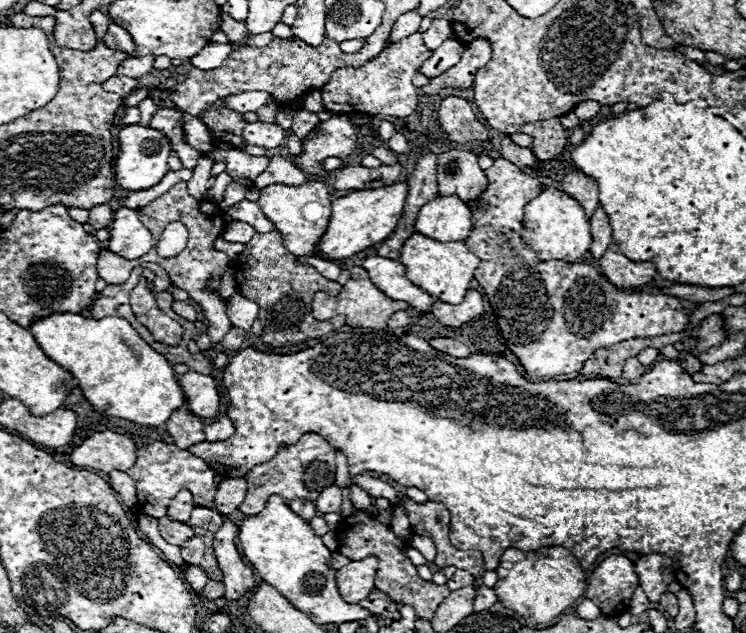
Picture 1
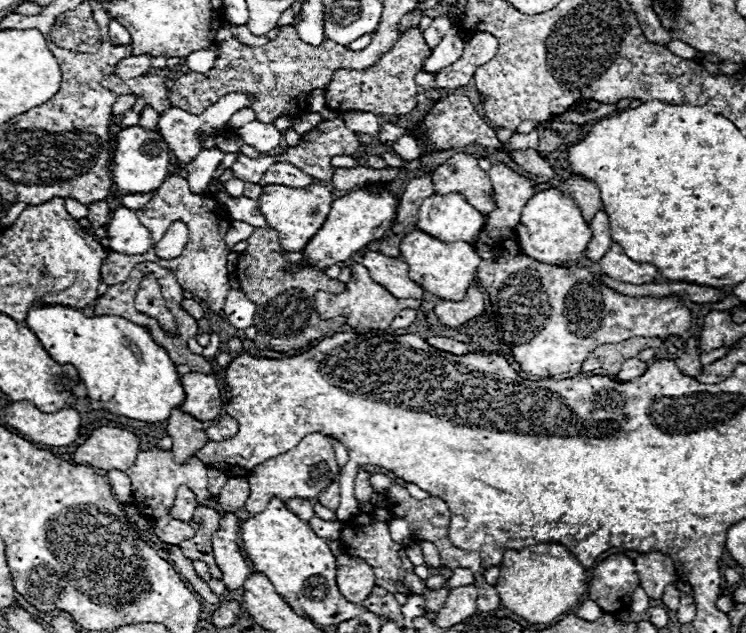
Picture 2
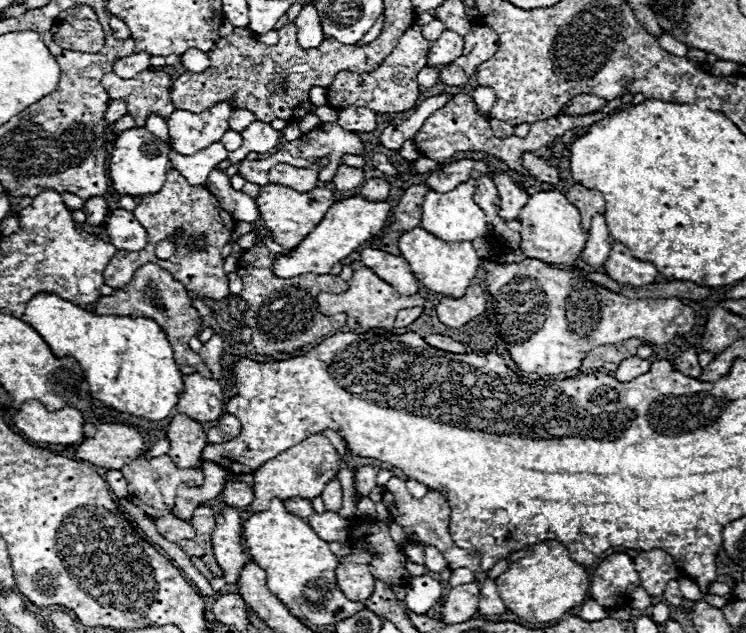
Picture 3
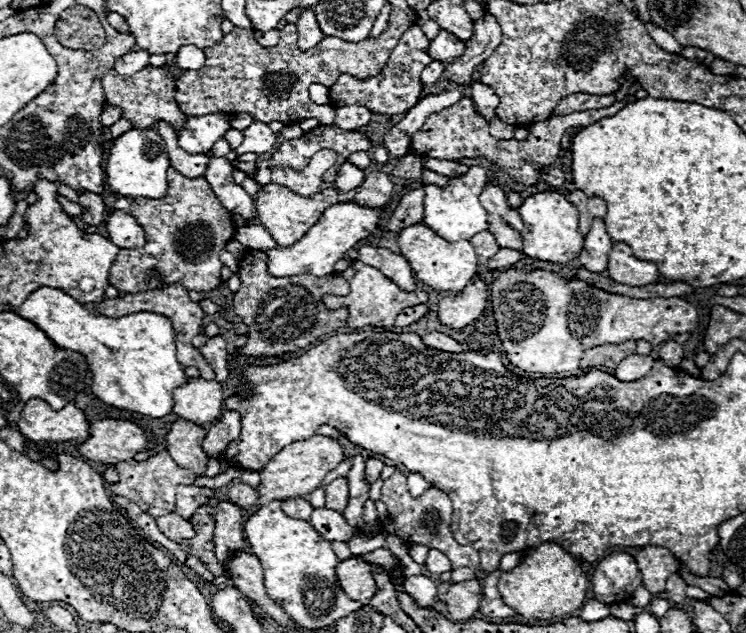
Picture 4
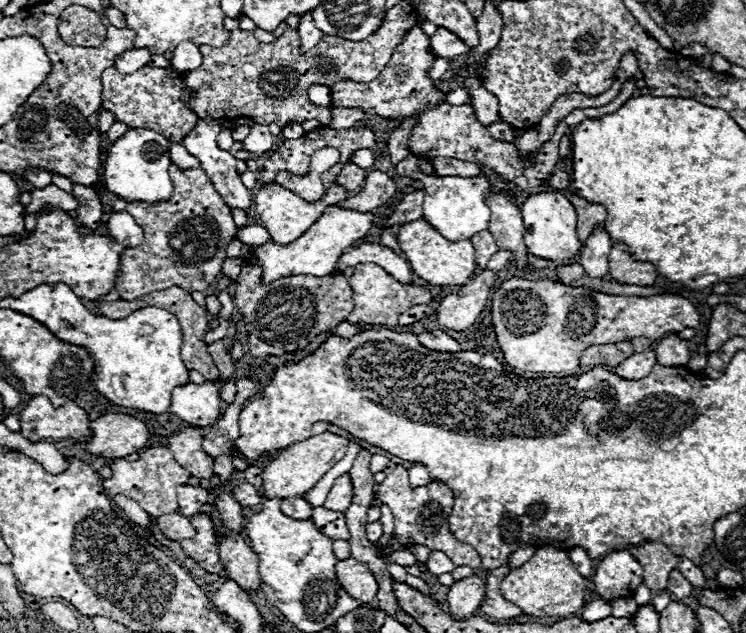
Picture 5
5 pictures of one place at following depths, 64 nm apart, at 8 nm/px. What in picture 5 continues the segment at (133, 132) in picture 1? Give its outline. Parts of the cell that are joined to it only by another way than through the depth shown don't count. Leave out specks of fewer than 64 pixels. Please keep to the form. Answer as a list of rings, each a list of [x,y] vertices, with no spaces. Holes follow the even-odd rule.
[[[130,128],[124,136],[120,136],[106,158],[104,164],[104,184],[106,188],[116,194],[118,198],[124,198],[128,202],[142,200],[142,202],[160,202],[168,200],[174,192],[172,180],[168,176],[170,168],[170,154],[168,154],[168,140],[146,128]]]

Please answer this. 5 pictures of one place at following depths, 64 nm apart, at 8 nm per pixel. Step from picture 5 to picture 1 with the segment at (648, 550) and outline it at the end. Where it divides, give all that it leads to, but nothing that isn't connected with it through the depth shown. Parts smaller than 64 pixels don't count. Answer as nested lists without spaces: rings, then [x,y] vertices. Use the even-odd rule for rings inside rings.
[[[660,554],[640,556],[634,562],[634,572],[640,580],[640,588],[646,592],[650,602],[658,602],[660,596],[666,592],[666,586],[676,580],[672,560]]]

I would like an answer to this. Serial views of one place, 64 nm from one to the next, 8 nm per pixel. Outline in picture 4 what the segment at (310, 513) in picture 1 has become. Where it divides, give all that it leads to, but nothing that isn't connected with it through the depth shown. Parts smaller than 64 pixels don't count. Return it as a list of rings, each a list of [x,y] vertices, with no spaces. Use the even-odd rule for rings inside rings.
[[[288,498],[282,502],[282,510],[288,514],[288,516],[296,516],[300,520],[308,520],[310,514],[312,514],[312,504],[304,498]]]

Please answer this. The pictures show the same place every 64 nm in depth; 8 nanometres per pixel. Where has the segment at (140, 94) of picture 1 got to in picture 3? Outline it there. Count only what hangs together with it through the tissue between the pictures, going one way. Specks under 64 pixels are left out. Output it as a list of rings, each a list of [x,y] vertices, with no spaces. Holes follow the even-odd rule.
[[[112,100],[112,104],[108,106],[108,112],[106,112],[106,122],[112,124],[118,118],[122,118],[124,114],[126,114],[126,102],[124,100]]]

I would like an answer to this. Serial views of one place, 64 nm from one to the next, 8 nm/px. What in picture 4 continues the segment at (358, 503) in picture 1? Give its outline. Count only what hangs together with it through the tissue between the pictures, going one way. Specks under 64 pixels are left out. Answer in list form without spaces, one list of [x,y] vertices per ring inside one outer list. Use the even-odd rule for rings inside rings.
[[[370,458],[370,460],[366,462],[366,480],[368,480],[368,484],[372,484],[372,482],[378,480],[382,468],[384,468],[384,464],[382,464],[382,460],[378,460],[378,458]]]

